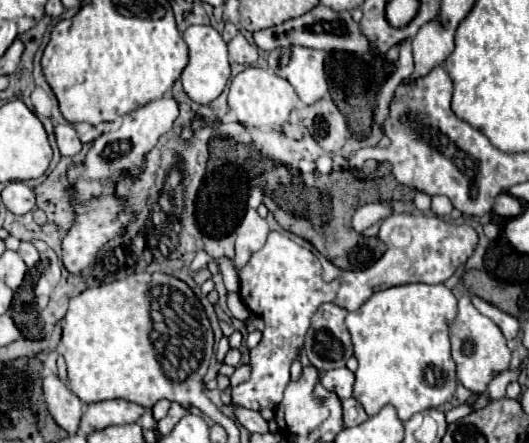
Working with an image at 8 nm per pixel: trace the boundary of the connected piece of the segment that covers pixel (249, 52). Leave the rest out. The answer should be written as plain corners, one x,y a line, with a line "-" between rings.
237,33
237,37
229,43
229,55
233,57
235,63
243,63
243,65
251,65
259,57
257,55
257,47
247,43
241,33

